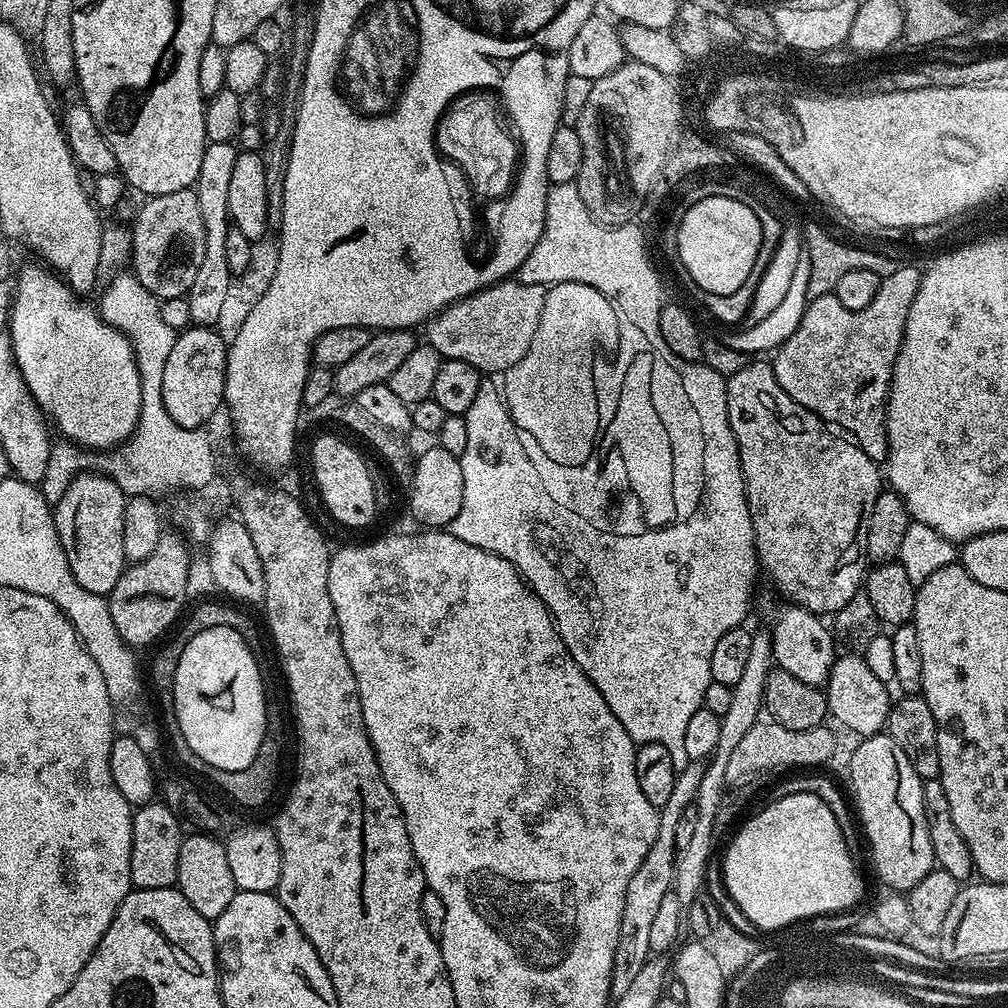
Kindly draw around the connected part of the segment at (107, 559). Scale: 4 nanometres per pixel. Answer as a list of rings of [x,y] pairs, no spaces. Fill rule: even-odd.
[[[88,470],[83,474],[74,476],[70,482],[66,494],[62,495],[60,501],[54,505],[54,519],[58,538],[66,550],[66,558],[70,562],[70,570],[74,578],[78,578],[78,586],[82,590],[90,590],[90,594],[98,594],[107,598],[118,586],[118,578],[124,576],[126,561],[122,550],[122,522],[124,521],[125,494],[118,487],[111,475],[95,476],[95,471]]]

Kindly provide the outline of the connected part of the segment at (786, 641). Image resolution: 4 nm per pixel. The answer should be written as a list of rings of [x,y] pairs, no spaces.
[[[789,603],[784,607],[788,608],[777,614],[776,621],[773,622],[772,628],[770,627],[775,667],[794,674],[794,678],[815,688],[827,685],[828,675],[838,655],[838,644],[829,625],[827,628],[817,613],[808,612],[798,604]]]

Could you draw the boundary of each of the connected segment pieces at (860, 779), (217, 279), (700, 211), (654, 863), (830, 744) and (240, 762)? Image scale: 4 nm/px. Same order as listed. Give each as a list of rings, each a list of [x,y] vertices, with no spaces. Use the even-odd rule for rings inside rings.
[[[887,734],[866,736],[857,744],[860,745],[848,760],[848,776],[852,779],[852,792],[856,795],[854,808],[866,844],[872,847],[872,864],[885,889],[904,894],[918,886],[918,882],[922,882],[936,864],[922,806],[924,786],[914,766],[910,766],[910,758],[906,758],[894,738]]]
[[[235,143],[208,144],[202,154],[202,166],[198,166],[194,191],[198,198],[198,210],[202,213],[202,226],[206,230],[206,254],[202,258],[202,266],[198,266],[194,286],[190,286],[187,295],[190,320],[196,326],[219,325],[220,315],[228,304],[228,291],[234,283],[230,266],[226,266],[226,234],[230,227],[228,218],[230,177],[234,171],[237,151]]]
[[[708,197],[686,210],[676,238],[677,252],[701,293],[733,294],[749,277],[762,238],[763,228],[756,210],[731,198]]]
[[[689,763],[687,768],[677,771],[674,791],[670,794],[670,802],[659,809],[660,825],[658,838],[654,838],[654,846],[650,846],[650,854],[642,858],[642,866],[634,870],[634,878],[630,878],[630,886],[626,886],[626,894],[622,902],[622,922],[618,926],[618,946],[614,946],[614,966],[610,986],[611,995],[618,997],[629,989],[633,979],[637,977],[638,970],[642,969],[653,955],[650,946],[650,929],[652,920],[658,911],[658,902],[666,893],[672,891],[672,880],[676,877],[676,855],[678,849],[674,842],[674,830],[677,828],[678,818],[696,799],[696,791],[704,777],[704,768],[699,763]]]
[[[757,722],[746,730],[746,734],[734,746],[730,759],[726,761],[724,783],[728,786],[744,786],[751,776],[759,772],[772,772],[775,768],[800,768],[796,770],[812,770],[815,764],[824,764],[836,752],[836,736],[821,726],[814,730],[786,730],[786,726],[778,726],[771,722]]]
[[[216,626],[214,629],[202,630],[200,634],[195,635],[196,640],[189,640],[190,647],[185,650],[180,660],[180,676],[178,677],[178,702],[180,709],[176,711],[178,726],[186,743],[190,746],[190,750],[198,756],[204,763],[208,763],[212,767],[218,767],[219,770],[246,770],[246,766],[250,766],[250,762],[254,762],[254,758],[258,754],[262,742],[266,738],[264,732],[268,728],[268,704],[264,701],[264,680],[260,677],[260,664],[258,656],[249,651],[241,639],[238,630],[230,626]]]

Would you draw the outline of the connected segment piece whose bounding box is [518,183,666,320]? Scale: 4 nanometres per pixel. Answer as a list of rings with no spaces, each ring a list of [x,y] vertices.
[[[575,183],[570,184],[554,184],[548,189],[548,197],[546,198],[546,222],[544,223],[544,229],[542,230],[542,238],[538,238],[538,246],[534,246],[534,250],[530,250],[530,258],[526,258],[526,262],[522,262],[520,271],[518,273],[519,283],[527,286],[529,284],[539,284],[541,286],[551,286],[553,284],[565,284],[566,282],[582,282],[586,286],[594,286],[602,294],[606,294],[606,298],[611,300],[612,303],[621,311],[625,313],[625,316],[629,316],[629,319],[637,320],[642,318],[642,310],[652,310],[652,318],[659,317],[660,309],[665,305],[665,297],[663,298],[664,288],[662,285],[662,278],[658,274],[653,274],[649,271],[648,261],[644,259],[644,251],[641,247],[642,240],[645,238],[645,233],[635,228],[635,223],[629,222],[627,224],[618,224],[615,228],[607,228],[605,225],[600,225],[591,214],[587,212],[587,208],[582,197],[579,194],[579,190],[576,188]]]

